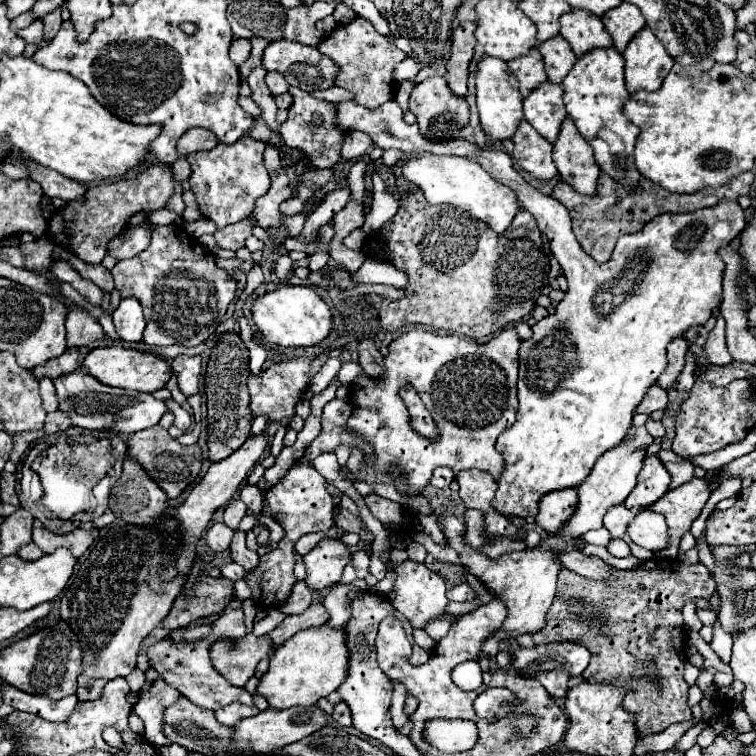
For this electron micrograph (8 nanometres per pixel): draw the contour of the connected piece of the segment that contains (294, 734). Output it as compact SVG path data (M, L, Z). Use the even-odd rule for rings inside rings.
M315 704L313 706L295 706L295 708L289 708L289 710L267 708L267 710L259 712L257 716L251 716L251 718L245 718L243 722L239 722L233 728L235 730L233 738L237 738L237 750L243 748L243 750L259 752L259 754L269 754L275 748L297 742L297 740L305 738L307 734L313 734L313 732L321 730L327 724L327 718L329 716Z

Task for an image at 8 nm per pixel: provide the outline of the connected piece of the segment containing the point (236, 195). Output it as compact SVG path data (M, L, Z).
M241 136L235 144L219 142L213 150L193 152L187 156L191 164L189 184L197 198L199 210L205 218L213 220L219 228L249 218L255 200L267 194L271 180L263 164L263 150L265 150L265 142L259 142L251 136Z

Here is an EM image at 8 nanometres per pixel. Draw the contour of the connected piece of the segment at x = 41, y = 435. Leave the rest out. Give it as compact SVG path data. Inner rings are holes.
M33 430L33 432L21 432L21 434L15 434L13 440L15 440L15 448L13 448L13 452L11 452L9 458L17 464L17 462L21 460L21 456L23 456L23 452L25 452L29 446L45 440L45 432L43 432L43 430L37 430L37 432L35 432L35 430Z

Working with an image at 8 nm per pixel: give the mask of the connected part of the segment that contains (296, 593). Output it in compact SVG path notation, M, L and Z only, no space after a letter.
M299 580L293 588L293 594L289 596L289 602L285 602L285 606L281 608L281 612L285 614L301 614L309 608L309 604L313 602L313 588L307 586L307 582Z

